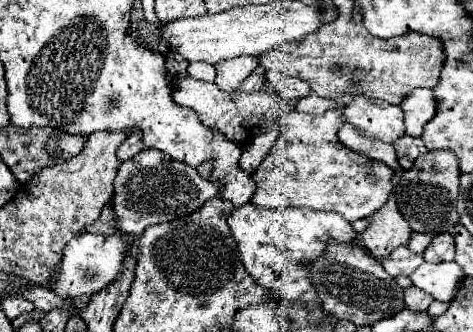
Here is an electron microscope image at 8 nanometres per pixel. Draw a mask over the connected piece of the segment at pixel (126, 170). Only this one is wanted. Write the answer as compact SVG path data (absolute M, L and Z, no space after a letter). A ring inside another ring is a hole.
M141 150L135 158L121 162L117 170L113 196L113 210L117 214L115 226L119 226L121 232L141 236L147 226L171 222L199 210L215 194L217 188L203 180L193 166L167 158L167 154L159 150Z

